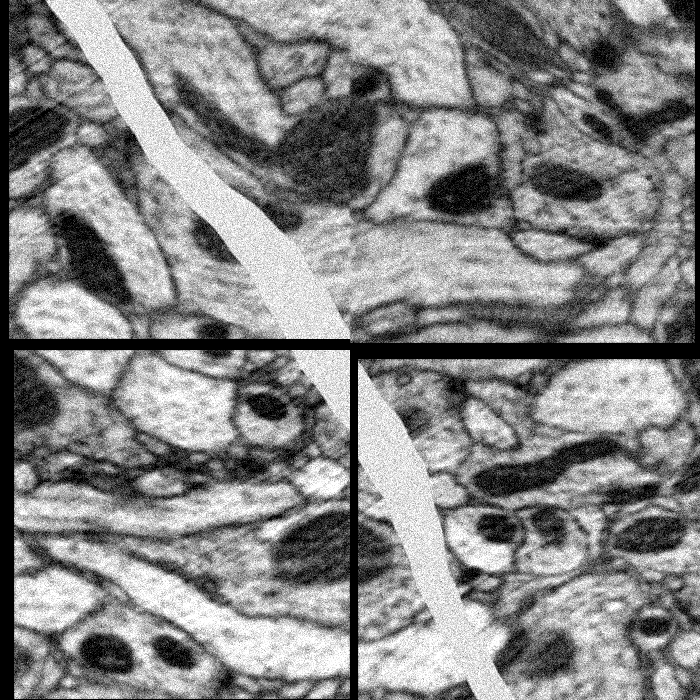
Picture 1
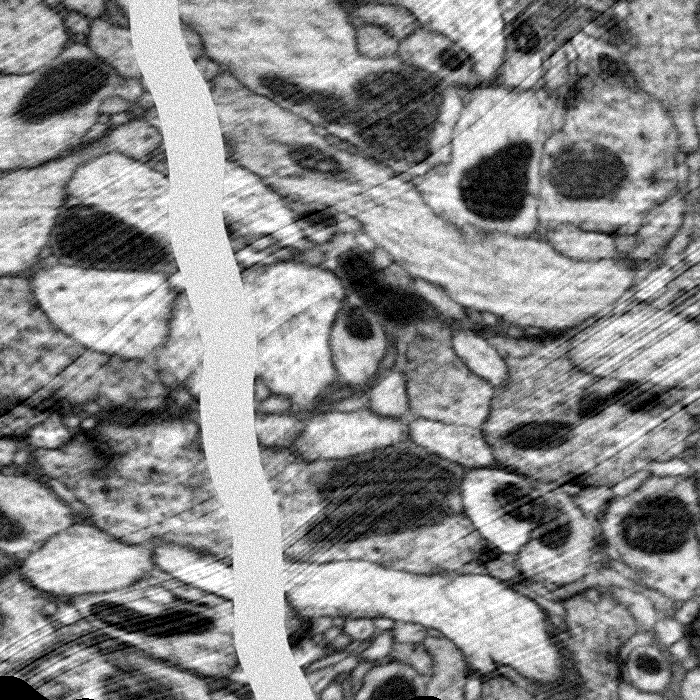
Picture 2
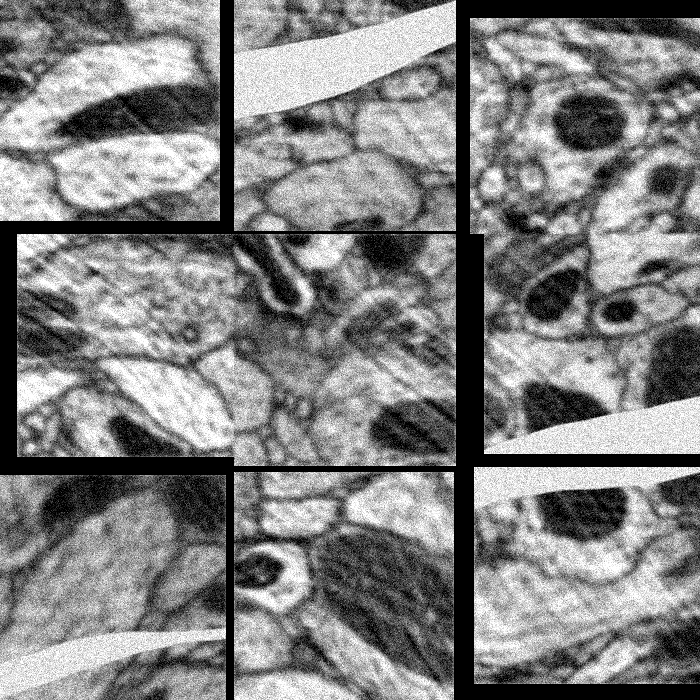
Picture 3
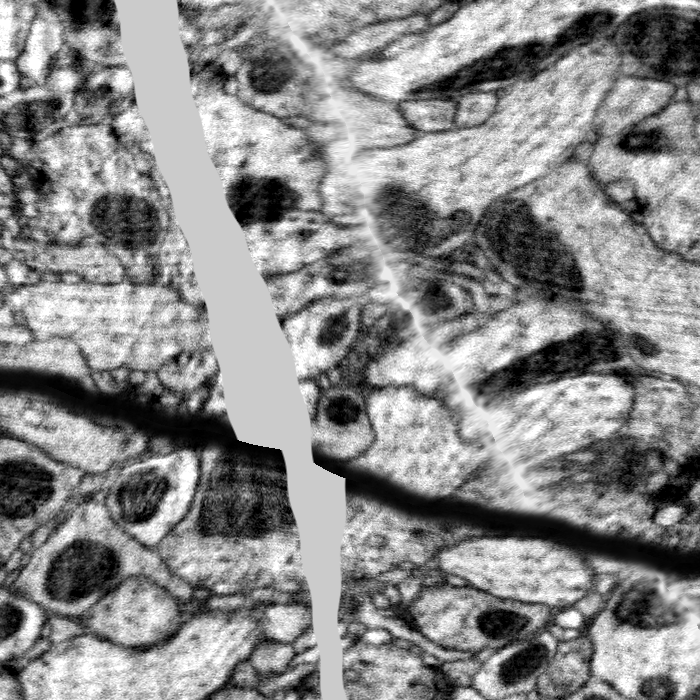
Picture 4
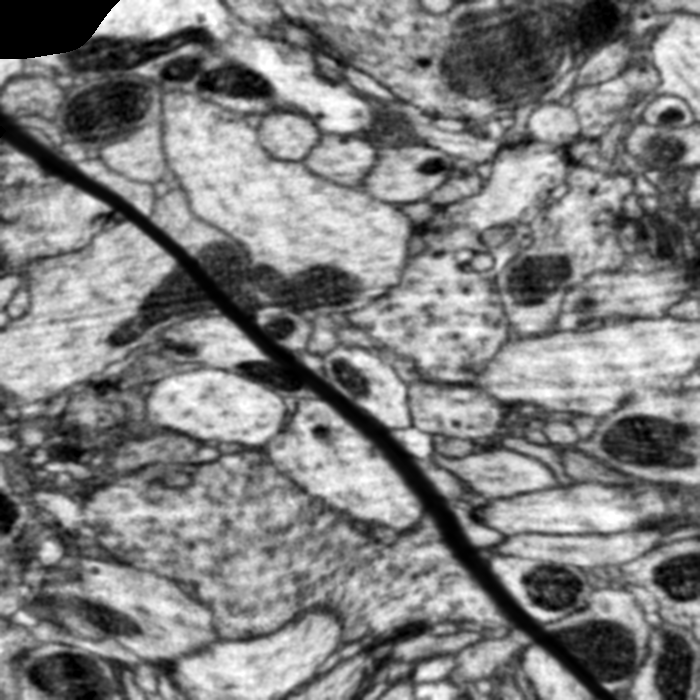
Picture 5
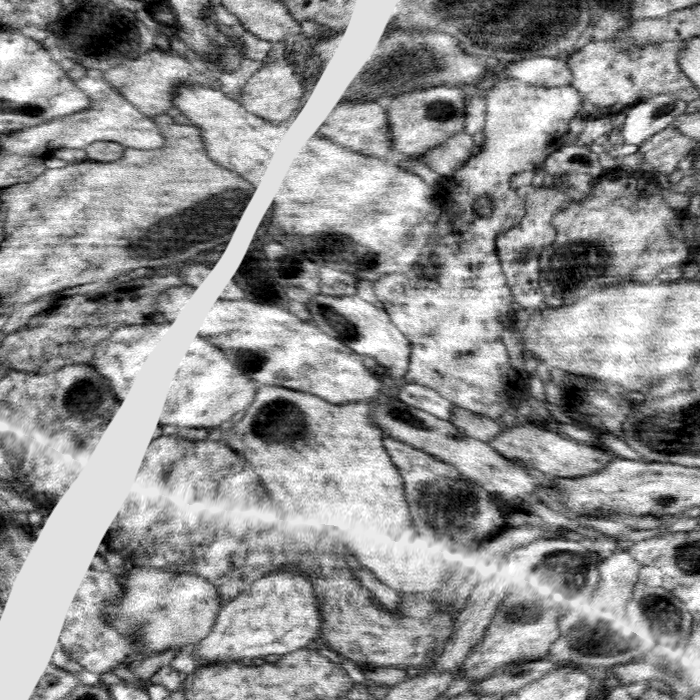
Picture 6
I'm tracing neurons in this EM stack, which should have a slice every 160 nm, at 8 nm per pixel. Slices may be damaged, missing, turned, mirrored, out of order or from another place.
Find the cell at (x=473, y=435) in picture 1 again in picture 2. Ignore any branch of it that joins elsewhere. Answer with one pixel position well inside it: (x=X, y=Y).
(x=475, y=350)

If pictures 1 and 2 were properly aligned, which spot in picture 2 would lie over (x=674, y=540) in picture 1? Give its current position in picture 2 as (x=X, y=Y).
(x=675, y=536)

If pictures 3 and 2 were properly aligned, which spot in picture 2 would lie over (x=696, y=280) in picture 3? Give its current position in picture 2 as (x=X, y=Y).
(x=403, y=28)

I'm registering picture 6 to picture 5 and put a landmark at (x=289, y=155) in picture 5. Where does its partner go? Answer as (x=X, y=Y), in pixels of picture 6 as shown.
(x=273, y=119)

